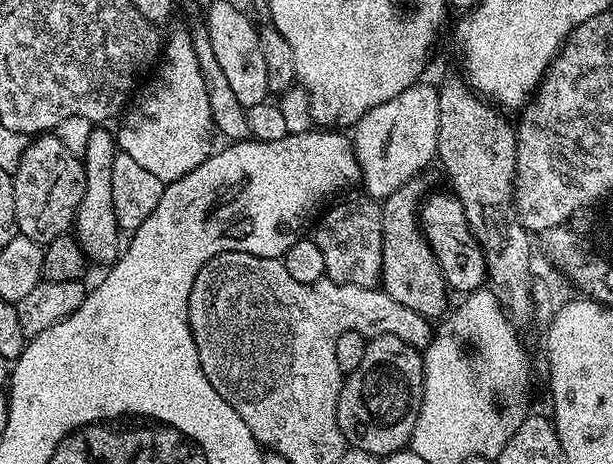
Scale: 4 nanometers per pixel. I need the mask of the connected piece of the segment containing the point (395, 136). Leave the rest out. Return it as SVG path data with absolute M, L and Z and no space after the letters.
M424 84L411 85L402 95L374 107L354 126L354 148L362 185L373 199L388 197L406 182L419 178L423 174L420 172L436 157L440 95Z

